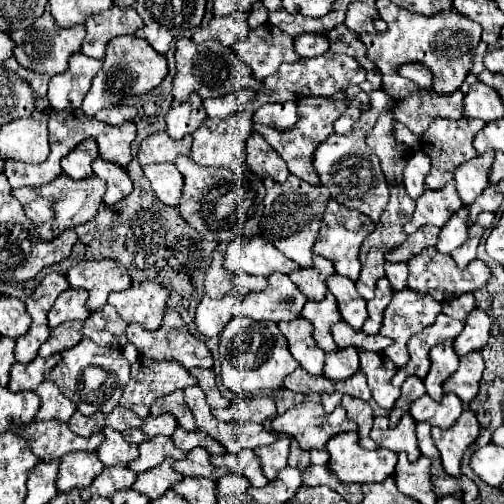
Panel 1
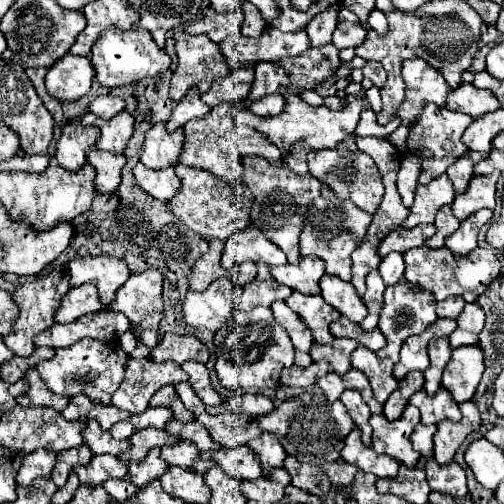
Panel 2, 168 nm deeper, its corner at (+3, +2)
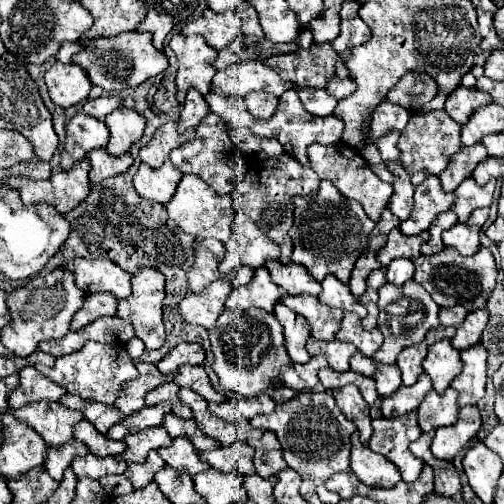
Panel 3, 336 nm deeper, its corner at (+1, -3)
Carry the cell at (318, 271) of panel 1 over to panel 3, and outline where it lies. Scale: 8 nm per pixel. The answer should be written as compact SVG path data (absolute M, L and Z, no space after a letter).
M267 260L265 268L269 270L271 280L275 284L279 284L281 288L285 288L287 294L291 294L291 296L297 296L297 294L319 296L321 284L313 276L307 276L307 268L299 268L299 264L295 264L295 262L281 264L275 260Z

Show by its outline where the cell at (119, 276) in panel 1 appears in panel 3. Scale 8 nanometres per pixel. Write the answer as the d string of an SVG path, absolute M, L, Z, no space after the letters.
M75 258L69 264L69 270L75 274L75 284L87 294L111 292L119 300L131 294L131 274L121 270L111 260L87 260Z

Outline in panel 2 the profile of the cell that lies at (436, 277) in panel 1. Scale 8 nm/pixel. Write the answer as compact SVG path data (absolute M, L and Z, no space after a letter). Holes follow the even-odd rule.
M423 245L423 247L405 251L403 259L405 259L405 279L421 289L431 291L437 297L437 301L443 301L451 295L461 295L465 297L467 303L473 303L491 285L491 281L499 277L499 271L501 271L497 253L493 249L483 249L483 247L477 247L475 251L471 251L469 257L455 259L447 247L431 249ZM465 261L469 261L469 265L465 265Z

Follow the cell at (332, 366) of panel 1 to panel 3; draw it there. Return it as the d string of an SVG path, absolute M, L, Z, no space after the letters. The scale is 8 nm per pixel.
M313 336L307 340L307 350L311 356L323 354L327 358L329 366L337 372L349 370L349 358L357 352L357 348L351 346L351 342L341 342L341 340L323 342L323 340L315 340Z

